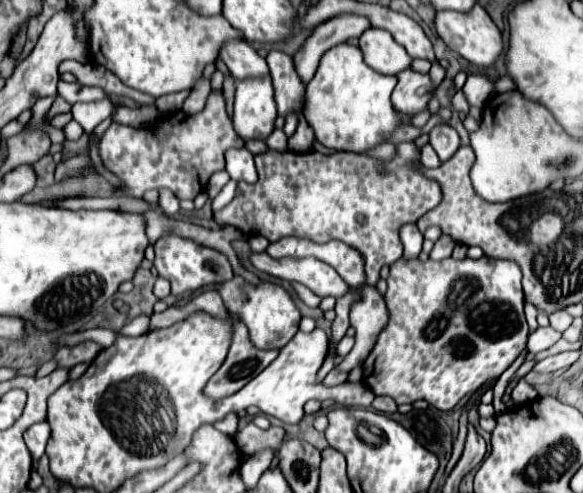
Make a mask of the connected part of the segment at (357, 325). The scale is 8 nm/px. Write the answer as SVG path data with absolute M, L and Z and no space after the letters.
M361 286L359 298L353 302L349 310L351 326L355 328L355 346L353 350L343 358L341 364L335 368L341 372L351 372L353 368L361 366L361 362L367 358L369 350L373 348L373 342L377 340L379 332L387 326L389 312L385 306L385 298L379 294L375 286Z

